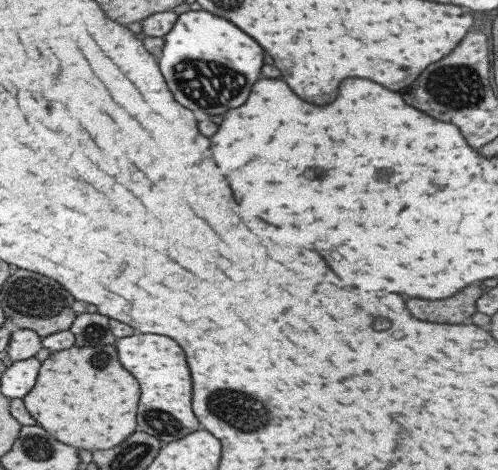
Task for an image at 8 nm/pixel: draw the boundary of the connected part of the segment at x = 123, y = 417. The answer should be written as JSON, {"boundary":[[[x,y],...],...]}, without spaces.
{"boundary":[[[114,345],[103,346],[71,346],[65,350],[52,352],[40,362],[33,388],[23,396],[25,410],[33,420],[54,436],[61,444],[79,450],[109,450],[124,440],[135,428],[135,408],[139,398],[137,382],[133,376],[125,372],[119,362]]]}

